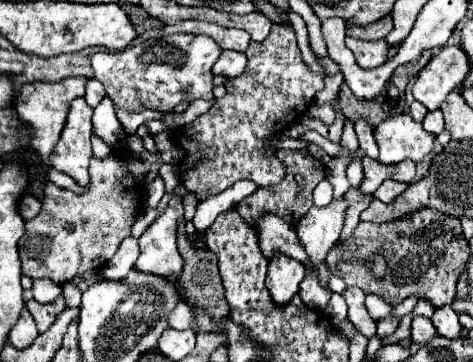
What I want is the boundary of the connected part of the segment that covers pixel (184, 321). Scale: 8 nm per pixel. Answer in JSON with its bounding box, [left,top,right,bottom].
[168,303,192,329]

